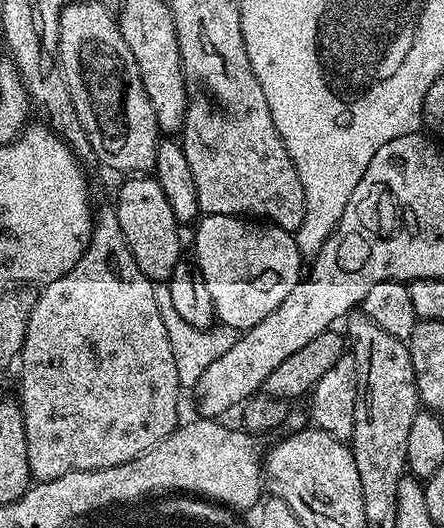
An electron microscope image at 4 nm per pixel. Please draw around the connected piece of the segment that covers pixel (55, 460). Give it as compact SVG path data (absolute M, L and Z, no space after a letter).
M108 206L95 213L92 222L92 237L86 246L86 250L82 254L82 258L78 258L78 262L74 266L74 270L70 270L66 274L62 274L62 278L58 278L54 282L43 285L39 289L36 301L34 302L34 310L30 314L30 322L26 326L26 338L24 345L18 357L18 368L20 364L20 396L18 395L18 403L21 410L24 412L24 425L26 426L26 458L30 462L30 470L33 477L37 481L53 480L67 472L85 472L86 470L94 470L96 468L109 468L110 466L118 466L122 462L130 462L134 458L138 458L138 454L142 454L146 450L150 450L150 446L154 446L158 442L162 442L162 438L166 438L178 427L180 416L180 393L182 387L178 378L178 367L175 366L174 353L170 346L170 334L167 333L167 328L162 322L162 315L158 303L155 302L155 288L156 284L146 274L142 274L142 270L138 266L138 262L134 262L134 254L130 254L130 246L126 246L126 238L122 234L122 226L118 226L118 218L116 217L115 207Z

